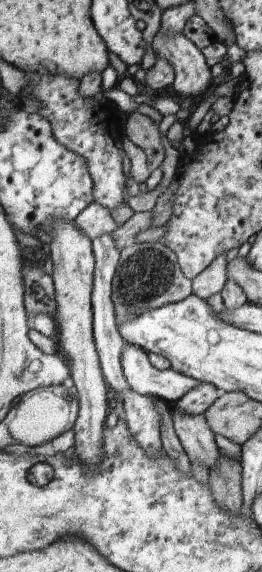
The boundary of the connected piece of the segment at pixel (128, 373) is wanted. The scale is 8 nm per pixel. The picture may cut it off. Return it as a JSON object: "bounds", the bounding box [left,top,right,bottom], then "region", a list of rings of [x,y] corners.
{"bounds":[121,343,200,406],"region":[[[124,343],[121,366],[130,388],[141,395],[151,395],[165,400],[171,406],[192,388],[200,386],[200,380],[176,370],[158,370],[152,366],[148,352],[138,345]]]}

